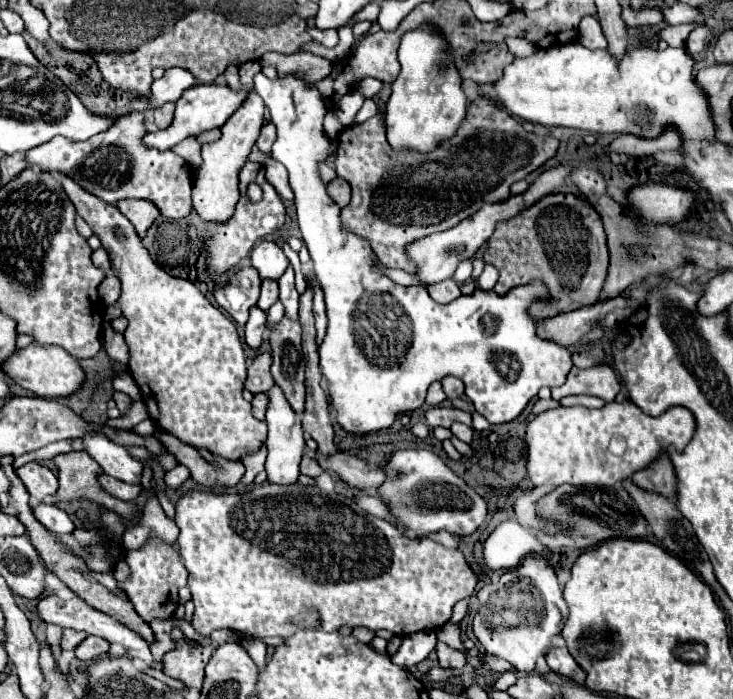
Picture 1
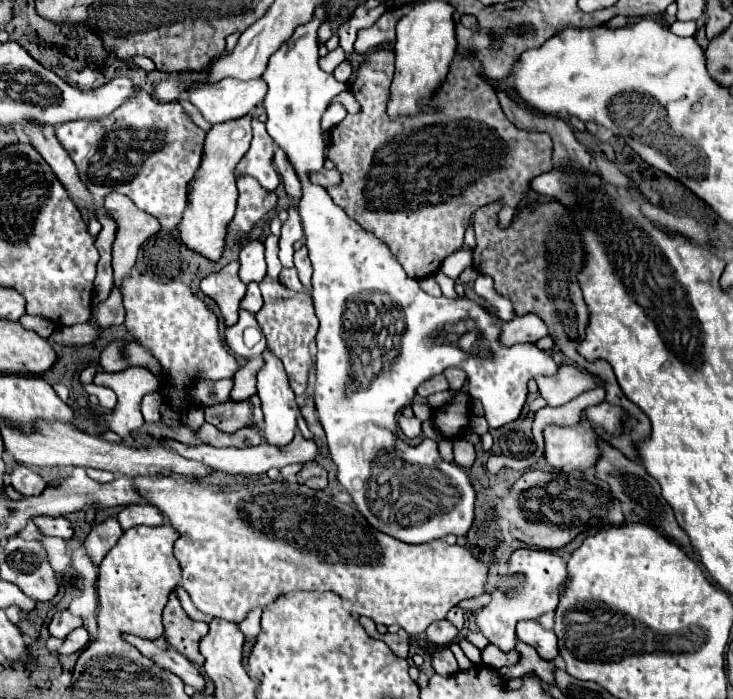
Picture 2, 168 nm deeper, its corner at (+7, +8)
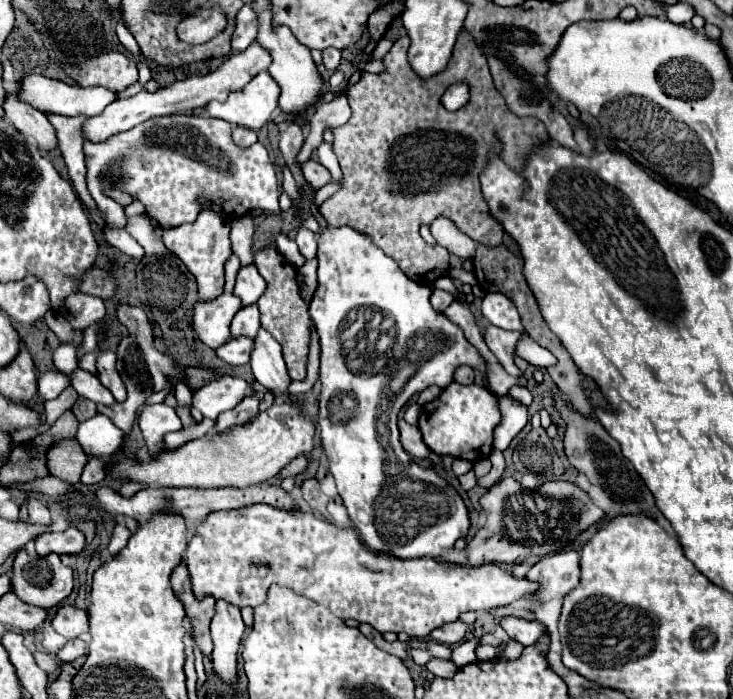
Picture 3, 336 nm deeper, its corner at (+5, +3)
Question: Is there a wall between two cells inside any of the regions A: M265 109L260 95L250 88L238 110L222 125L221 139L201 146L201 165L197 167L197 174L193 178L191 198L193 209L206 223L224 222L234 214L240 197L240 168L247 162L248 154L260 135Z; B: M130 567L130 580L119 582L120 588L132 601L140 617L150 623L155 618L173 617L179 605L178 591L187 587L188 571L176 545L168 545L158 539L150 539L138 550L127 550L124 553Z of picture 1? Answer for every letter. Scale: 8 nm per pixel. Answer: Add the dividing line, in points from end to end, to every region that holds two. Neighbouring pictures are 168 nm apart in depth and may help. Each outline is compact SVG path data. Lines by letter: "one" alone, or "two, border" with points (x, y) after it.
A: one
B: one

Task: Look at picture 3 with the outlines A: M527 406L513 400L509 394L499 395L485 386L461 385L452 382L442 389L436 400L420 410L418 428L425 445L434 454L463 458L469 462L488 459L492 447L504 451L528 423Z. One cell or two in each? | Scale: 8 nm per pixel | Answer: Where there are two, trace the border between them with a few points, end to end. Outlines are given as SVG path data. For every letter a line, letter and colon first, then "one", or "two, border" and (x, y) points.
A: two, border (492, 392), (497, 400), (500, 414), (500, 419), (492, 432), (493, 446)

